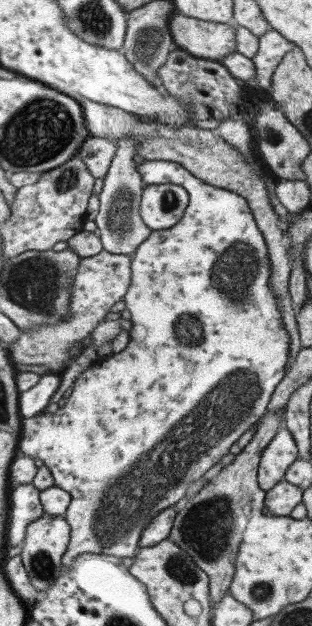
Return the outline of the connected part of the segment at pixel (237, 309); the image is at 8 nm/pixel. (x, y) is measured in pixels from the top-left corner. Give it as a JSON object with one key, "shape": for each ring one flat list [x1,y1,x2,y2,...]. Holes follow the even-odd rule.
{"shape":[[144,159,143,162,139,165,139,170,143,179,145,180,146,185,173,183,174,185,185,188,189,194,189,203,185,207,185,213,183,214,183,217,176,223,174,227,162,231,153,231,153,234,150,235,150,237,144,243,142,243,140,247,138,247,136,253,130,258,132,259,132,286,130,286,128,293,122,297,122,301,124,302,124,309,127,309,130,314,129,321,131,322,132,327,129,331,129,337,132,337,132,340,129,340,126,347,116,355,111,355,106,360,98,363,96,370,84,370,75,379,72,394,67,399,64,407,61,409,52,408,45,413,37,415,36,417,26,418,23,420,22,441,21,446,19,447,19,453,36,459,41,459,44,464,50,466,56,480,56,486,69,491,70,495,73,497,70,507,65,514,65,518,69,520,69,524,71,525,70,546,69,550,64,554,63,559,63,565,65,569,72,566,73,561,80,557,82,554,106,554,119,558,131,557,134,559,136,553,141,548,142,533,144,533,144,530,150,525,150,523,152,523,154,519,156,519,156,517,158,517,158,515,160,515,160,513,162,513,165,509,172,507,176,501,180,501,180,499,184,497,184,493,186,493,188,485,190,485,190,483,194,483,194,481,198,481,200,477,205,477,212,470,215,463,219,463,218,461,220,461,220,458,224,457,224,455,229,452,229,447,239,438,239,436,242,435,249,427,251,427,253,423,257,423,259,421,259,418,263,415,263,412,266,411,266,405,268,402,270,402,270,397,274,392,274,388,276,385,278,385,278,382,283,378,283,375,285,374,286,363,289,354,288,335,286,335,286,331,284,331,284,327,282,327,282,321,280,321,281,313,279,309,276,309,274,297,272,297,272,293,270,293,268,285,266,285,266,281,269,275,268,259,266,259,267,247,262,233,260,233,260,230,255,224,250,208,247,206,247,201,242,196,239,196,237,192,232,192,227,188,214,187,213,184,204,183,201,179,198,179,197,176,193,176,189,171,186,171,186,168,182,167,181,164,174,163,173,161],[186,317,190,319,190,325,194,325,194,329,200,329,200,331,188,331,190,327,180,327,180,325,184,325,184,323,182,323,182,319,186,321]]}

